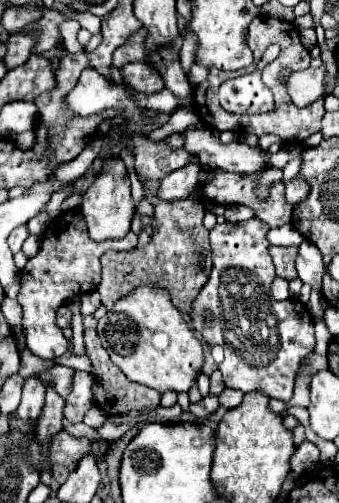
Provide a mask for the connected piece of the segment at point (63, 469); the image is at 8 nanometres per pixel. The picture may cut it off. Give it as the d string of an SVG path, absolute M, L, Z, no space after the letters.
M65 430L53 438L49 456L53 460L53 476L59 482L67 480L67 476L77 468L83 456L95 456L97 462L103 460L103 454L97 452L97 442L89 438L75 438Z

